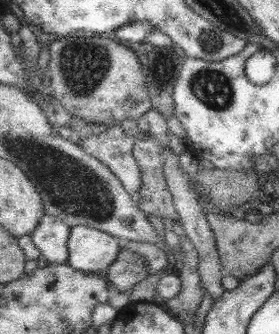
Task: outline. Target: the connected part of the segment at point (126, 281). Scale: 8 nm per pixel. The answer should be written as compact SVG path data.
M123 248L119 260L104 274L112 287L127 293L127 290L133 289L136 284L152 278L148 262L146 258Z

